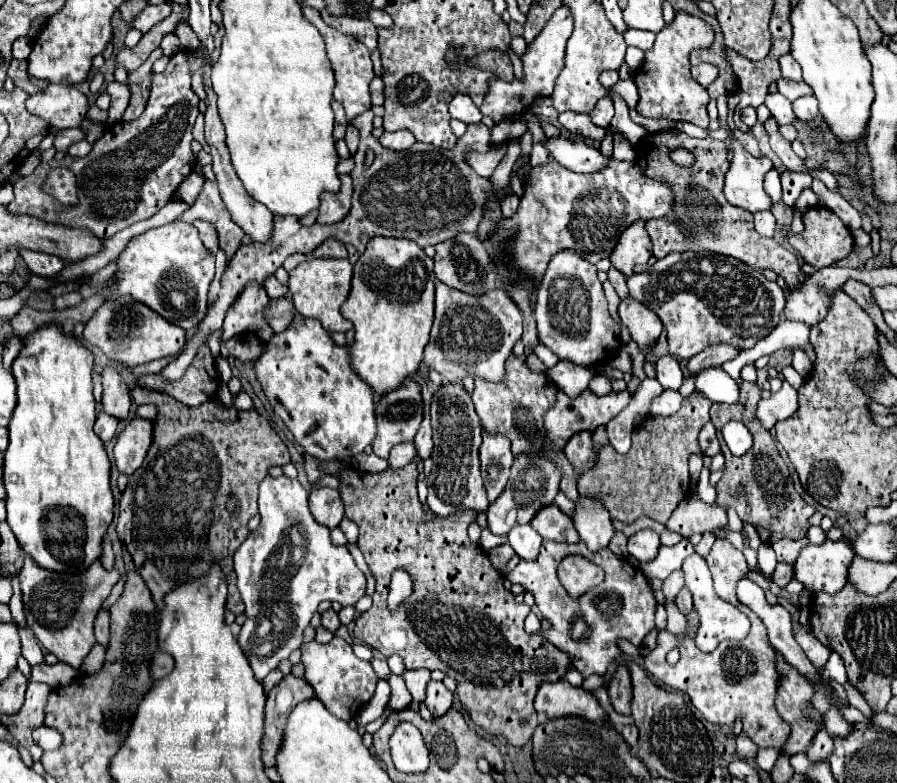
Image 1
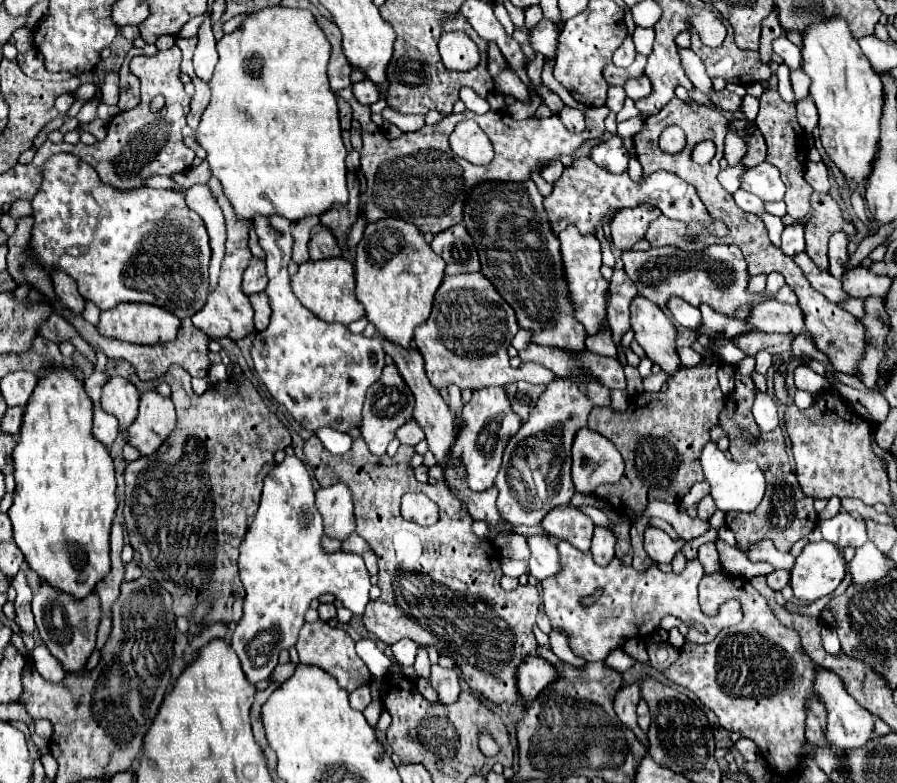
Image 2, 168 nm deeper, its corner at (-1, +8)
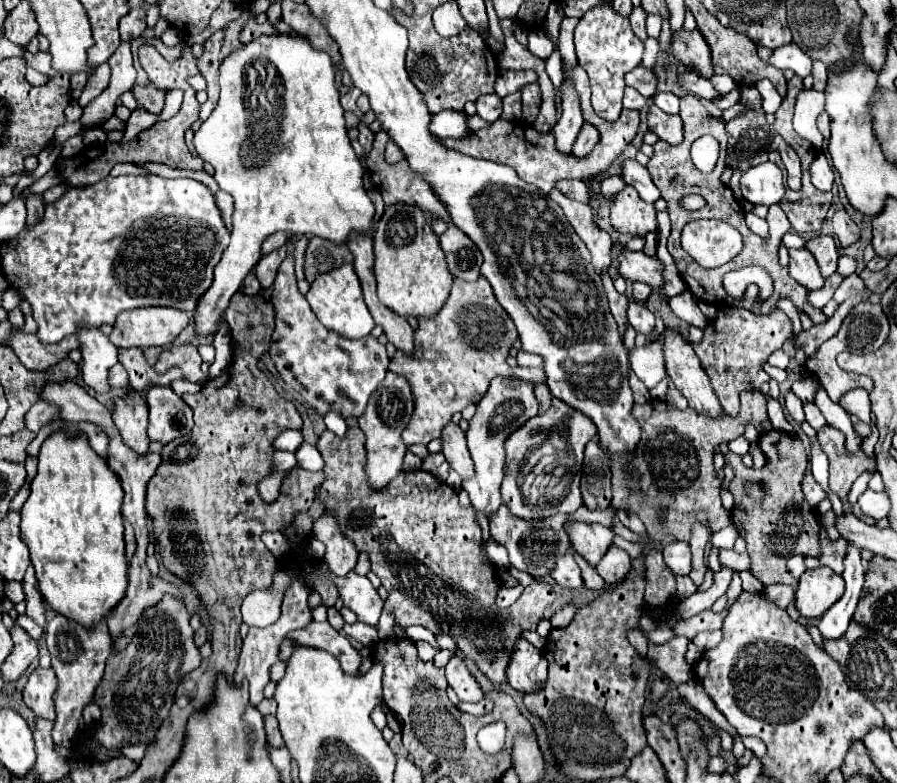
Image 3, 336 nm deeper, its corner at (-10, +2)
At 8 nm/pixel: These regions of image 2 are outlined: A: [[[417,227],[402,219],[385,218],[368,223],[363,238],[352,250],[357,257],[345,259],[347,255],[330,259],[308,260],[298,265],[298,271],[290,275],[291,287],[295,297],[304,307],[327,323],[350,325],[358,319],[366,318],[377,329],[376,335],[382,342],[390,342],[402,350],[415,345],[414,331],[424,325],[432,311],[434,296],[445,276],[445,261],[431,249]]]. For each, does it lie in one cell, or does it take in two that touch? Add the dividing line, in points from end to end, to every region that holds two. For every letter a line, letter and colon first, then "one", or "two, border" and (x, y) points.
A: two, border (352, 257), (354, 295), (362, 306), (364, 317)

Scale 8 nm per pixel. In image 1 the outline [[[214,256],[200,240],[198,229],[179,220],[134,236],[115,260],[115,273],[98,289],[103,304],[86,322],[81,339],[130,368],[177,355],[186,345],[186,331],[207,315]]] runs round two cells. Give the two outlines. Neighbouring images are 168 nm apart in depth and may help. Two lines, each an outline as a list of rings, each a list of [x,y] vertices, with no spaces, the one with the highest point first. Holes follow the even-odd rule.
[[[179,220],[165,223],[128,241],[114,262],[115,273],[98,289],[97,296],[103,302],[129,296],[188,330],[201,324],[207,315],[208,289],[215,277],[214,256],[203,245],[193,224]]]
[[[125,296],[103,302],[94,316],[86,322],[81,339],[85,339],[92,346],[99,347],[108,359],[114,359],[124,366],[133,368],[154,359],[177,355],[186,345],[186,331],[167,321],[144,303]]]

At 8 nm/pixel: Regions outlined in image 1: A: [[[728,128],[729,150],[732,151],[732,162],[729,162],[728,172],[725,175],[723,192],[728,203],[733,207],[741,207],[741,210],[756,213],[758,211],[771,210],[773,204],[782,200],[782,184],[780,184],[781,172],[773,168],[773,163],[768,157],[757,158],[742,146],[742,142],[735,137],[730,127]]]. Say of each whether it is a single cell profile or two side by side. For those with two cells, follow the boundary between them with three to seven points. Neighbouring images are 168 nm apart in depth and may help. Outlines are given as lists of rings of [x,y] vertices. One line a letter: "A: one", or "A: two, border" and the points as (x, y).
A: two, border (772, 167), (764, 175), (763, 179), (763, 188), (767, 192), (772, 204)

